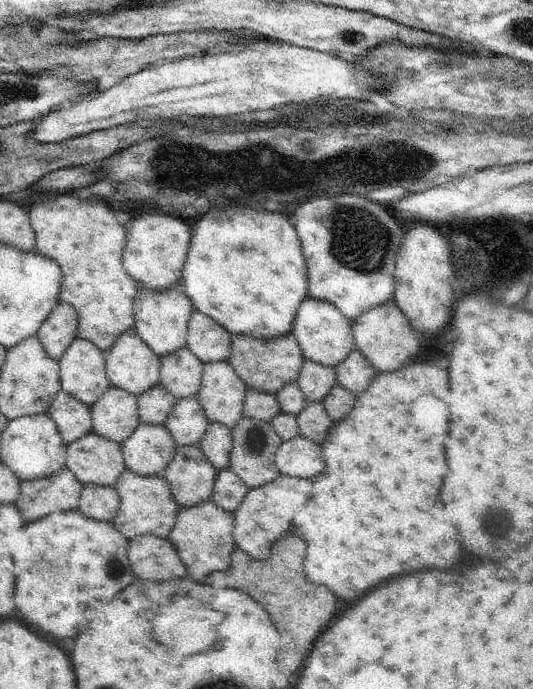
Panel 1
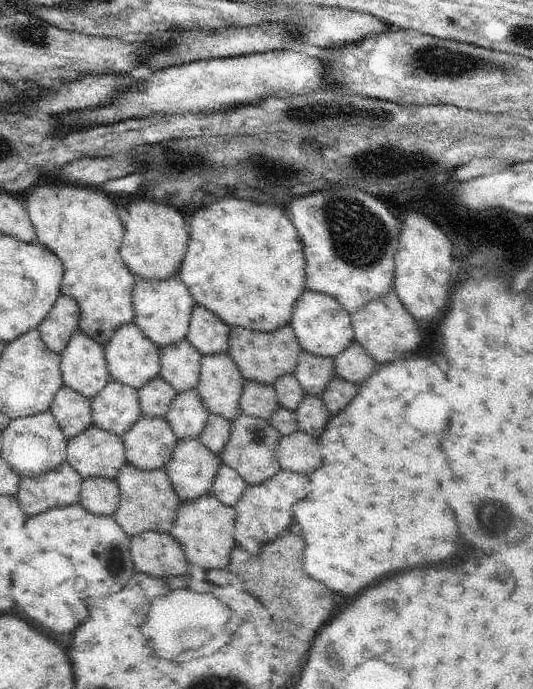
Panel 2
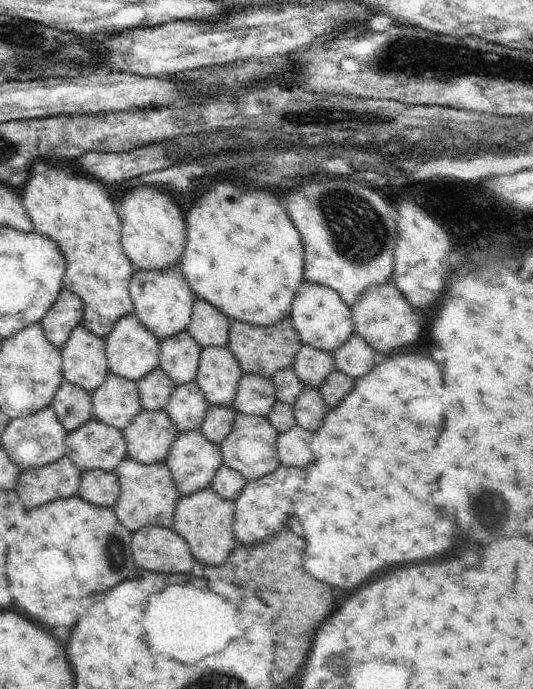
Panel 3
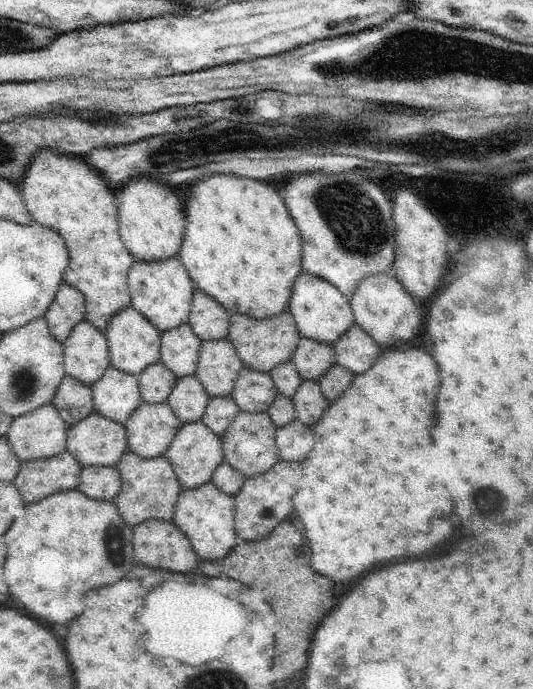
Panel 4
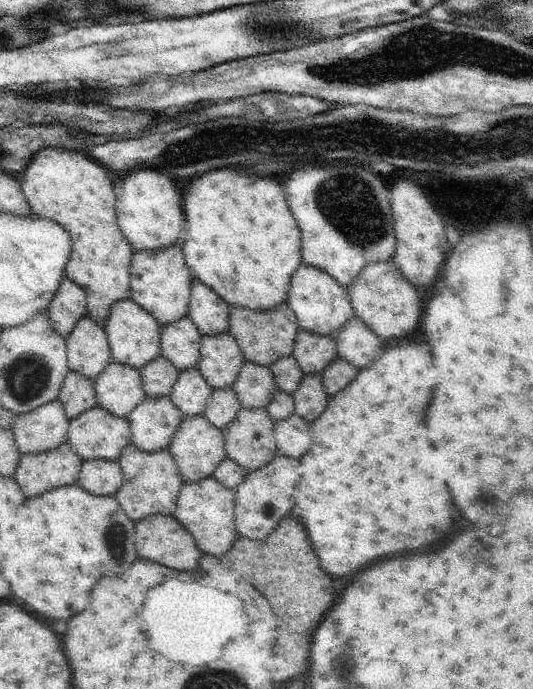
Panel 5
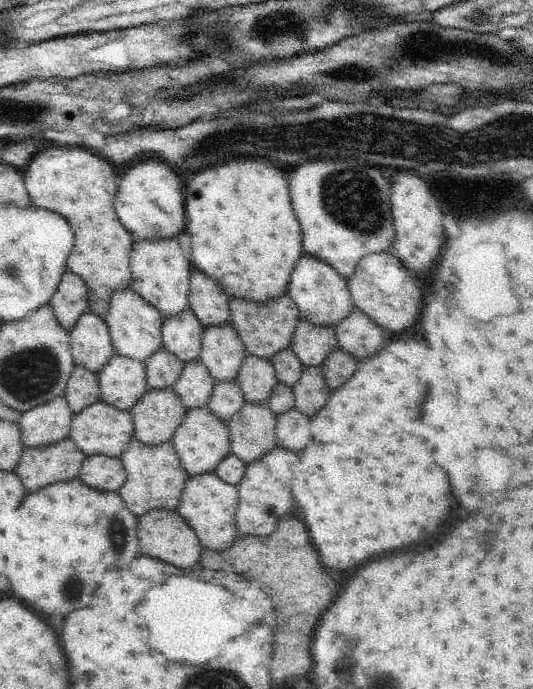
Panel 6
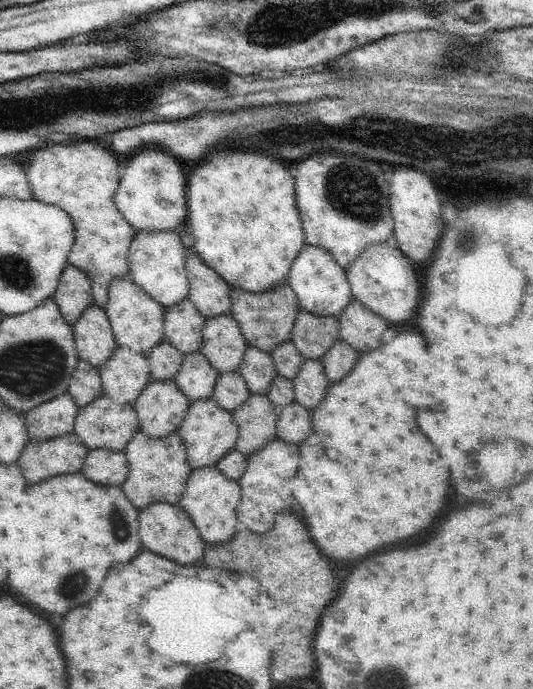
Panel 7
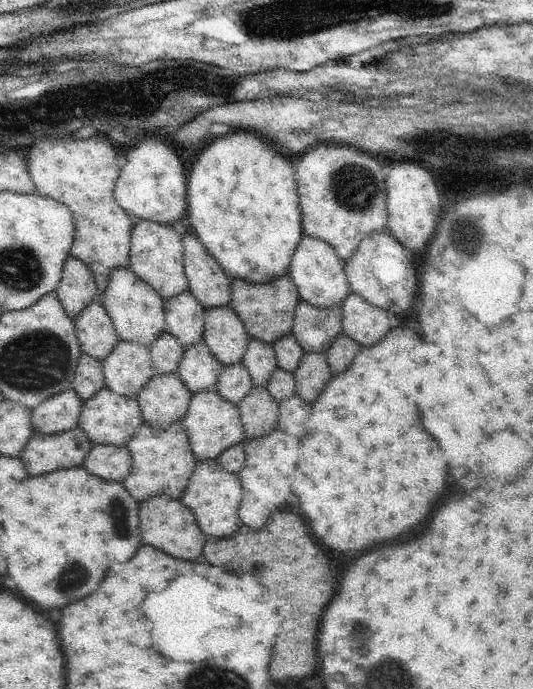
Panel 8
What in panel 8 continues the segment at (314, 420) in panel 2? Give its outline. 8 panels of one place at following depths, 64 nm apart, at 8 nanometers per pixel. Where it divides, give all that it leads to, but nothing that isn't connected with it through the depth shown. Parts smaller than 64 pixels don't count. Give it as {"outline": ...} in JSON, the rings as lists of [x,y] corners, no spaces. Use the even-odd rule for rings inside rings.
{"outline":[[[303,353],[296,370],[295,393],[312,404],[333,377],[325,353]]]}

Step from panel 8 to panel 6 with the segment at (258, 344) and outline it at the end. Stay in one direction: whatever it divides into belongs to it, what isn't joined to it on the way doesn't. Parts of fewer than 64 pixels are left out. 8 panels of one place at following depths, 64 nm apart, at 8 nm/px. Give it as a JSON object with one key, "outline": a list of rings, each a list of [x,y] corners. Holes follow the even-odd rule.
{"outline":[[[247,353],[238,373],[237,381],[244,393],[245,402],[259,403],[269,399],[273,386],[278,380],[271,359]]]}

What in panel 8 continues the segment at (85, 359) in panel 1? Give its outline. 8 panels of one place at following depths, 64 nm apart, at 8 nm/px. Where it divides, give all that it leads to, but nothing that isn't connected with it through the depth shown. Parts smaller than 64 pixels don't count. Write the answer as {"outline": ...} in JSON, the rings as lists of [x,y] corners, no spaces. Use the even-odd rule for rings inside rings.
{"outline":[[[100,299],[91,302],[75,320],[83,354],[104,362],[121,341],[112,319]]]}

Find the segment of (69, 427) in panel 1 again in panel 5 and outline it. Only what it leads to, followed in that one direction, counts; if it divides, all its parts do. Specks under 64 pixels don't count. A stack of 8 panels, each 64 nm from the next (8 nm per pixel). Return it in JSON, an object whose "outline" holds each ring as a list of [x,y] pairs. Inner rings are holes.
{"outline":[[[70,371],[65,378],[58,398],[71,421],[79,414],[97,405],[95,379],[86,378],[78,371]]]}

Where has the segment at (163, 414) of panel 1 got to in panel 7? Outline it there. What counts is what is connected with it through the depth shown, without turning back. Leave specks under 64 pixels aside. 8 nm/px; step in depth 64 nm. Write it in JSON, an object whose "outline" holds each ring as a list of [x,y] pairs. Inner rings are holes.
{"outline":[[[162,339],[148,354],[151,380],[173,380],[180,370],[183,357],[183,354],[174,348],[169,340]]]}

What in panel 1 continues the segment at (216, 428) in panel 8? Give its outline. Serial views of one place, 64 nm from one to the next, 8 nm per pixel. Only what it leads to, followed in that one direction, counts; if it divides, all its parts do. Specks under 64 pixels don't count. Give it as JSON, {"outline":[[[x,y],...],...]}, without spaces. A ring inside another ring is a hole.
{"outline":[[[196,443],[178,447],[162,474],[170,483],[172,494],[182,509],[211,498],[218,472]]]}

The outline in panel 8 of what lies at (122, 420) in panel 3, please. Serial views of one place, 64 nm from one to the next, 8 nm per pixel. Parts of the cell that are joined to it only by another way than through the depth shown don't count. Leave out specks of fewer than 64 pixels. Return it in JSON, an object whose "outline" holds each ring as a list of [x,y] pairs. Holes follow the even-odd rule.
{"outline":[[[121,340],[103,362],[105,386],[121,395],[136,396],[142,387],[157,374],[151,361],[151,347]]]}

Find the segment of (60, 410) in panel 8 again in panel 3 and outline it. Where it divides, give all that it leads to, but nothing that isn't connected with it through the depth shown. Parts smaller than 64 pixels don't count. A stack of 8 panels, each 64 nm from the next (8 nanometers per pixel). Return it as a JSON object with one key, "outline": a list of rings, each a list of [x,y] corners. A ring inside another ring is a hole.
{"outline":[[[48,406],[36,414],[12,419],[8,428],[1,433],[1,446],[4,446],[4,450],[10,456],[10,462],[18,466],[20,473],[26,470],[38,470],[42,466],[58,462],[65,456],[67,434],[52,406]]]}

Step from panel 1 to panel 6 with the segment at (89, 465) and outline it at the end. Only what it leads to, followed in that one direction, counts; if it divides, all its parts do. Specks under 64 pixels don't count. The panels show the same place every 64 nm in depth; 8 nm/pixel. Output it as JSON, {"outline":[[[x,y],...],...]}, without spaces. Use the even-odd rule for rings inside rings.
{"outline":[[[100,398],[72,419],[69,434],[69,437],[76,443],[76,446],[87,457],[95,454],[120,457],[126,445],[134,436],[135,422],[131,410],[117,409]]]}

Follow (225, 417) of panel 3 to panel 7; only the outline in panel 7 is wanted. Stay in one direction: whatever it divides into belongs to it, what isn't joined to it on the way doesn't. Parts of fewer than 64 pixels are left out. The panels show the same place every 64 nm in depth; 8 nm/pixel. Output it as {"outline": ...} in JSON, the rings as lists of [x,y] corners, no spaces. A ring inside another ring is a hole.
{"outline":[[[230,371],[217,378],[212,398],[223,408],[234,412],[249,397],[249,388],[240,371]]]}

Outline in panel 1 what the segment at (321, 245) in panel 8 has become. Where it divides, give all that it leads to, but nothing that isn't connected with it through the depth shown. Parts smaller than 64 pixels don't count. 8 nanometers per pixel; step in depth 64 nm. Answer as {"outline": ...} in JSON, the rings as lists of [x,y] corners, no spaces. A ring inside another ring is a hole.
{"outline":[[[307,296],[298,307],[291,332],[294,333],[299,347],[306,359],[336,368],[339,362],[355,348],[351,323],[334,303],[324,299]]]}

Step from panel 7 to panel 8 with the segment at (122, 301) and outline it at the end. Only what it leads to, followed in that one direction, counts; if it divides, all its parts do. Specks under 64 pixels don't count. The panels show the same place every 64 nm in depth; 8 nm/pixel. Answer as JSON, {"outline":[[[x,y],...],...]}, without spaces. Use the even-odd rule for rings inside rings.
{"outline":[[[129,266],[114,268],[101,301],[121,340],[150,347],[153,340],[165,330],[164,298]]]}

